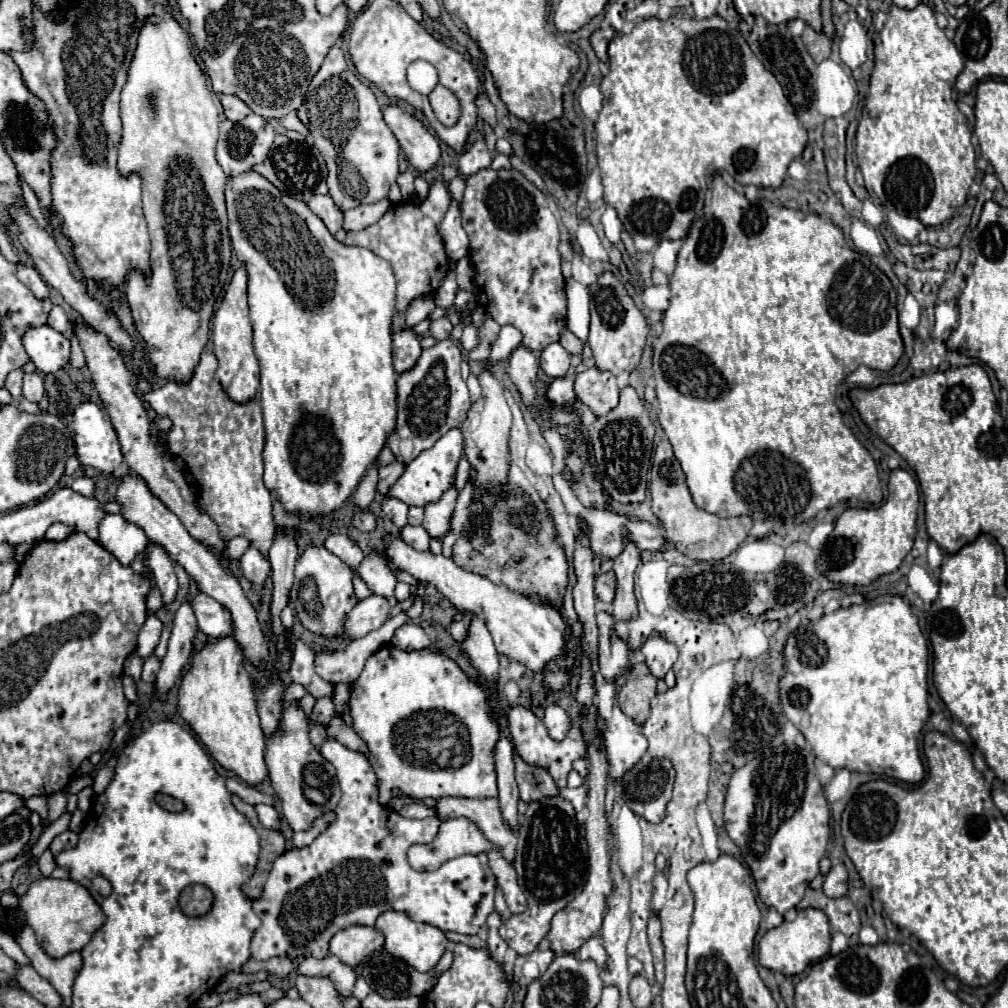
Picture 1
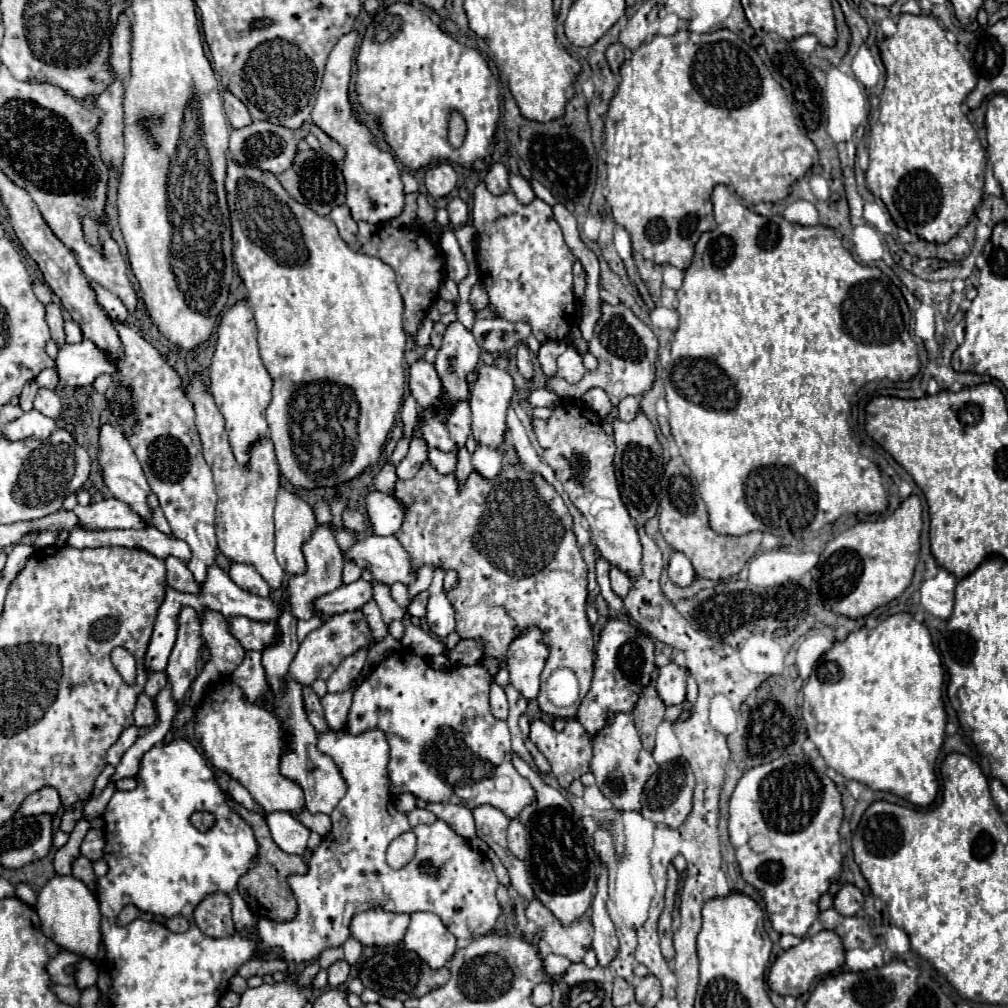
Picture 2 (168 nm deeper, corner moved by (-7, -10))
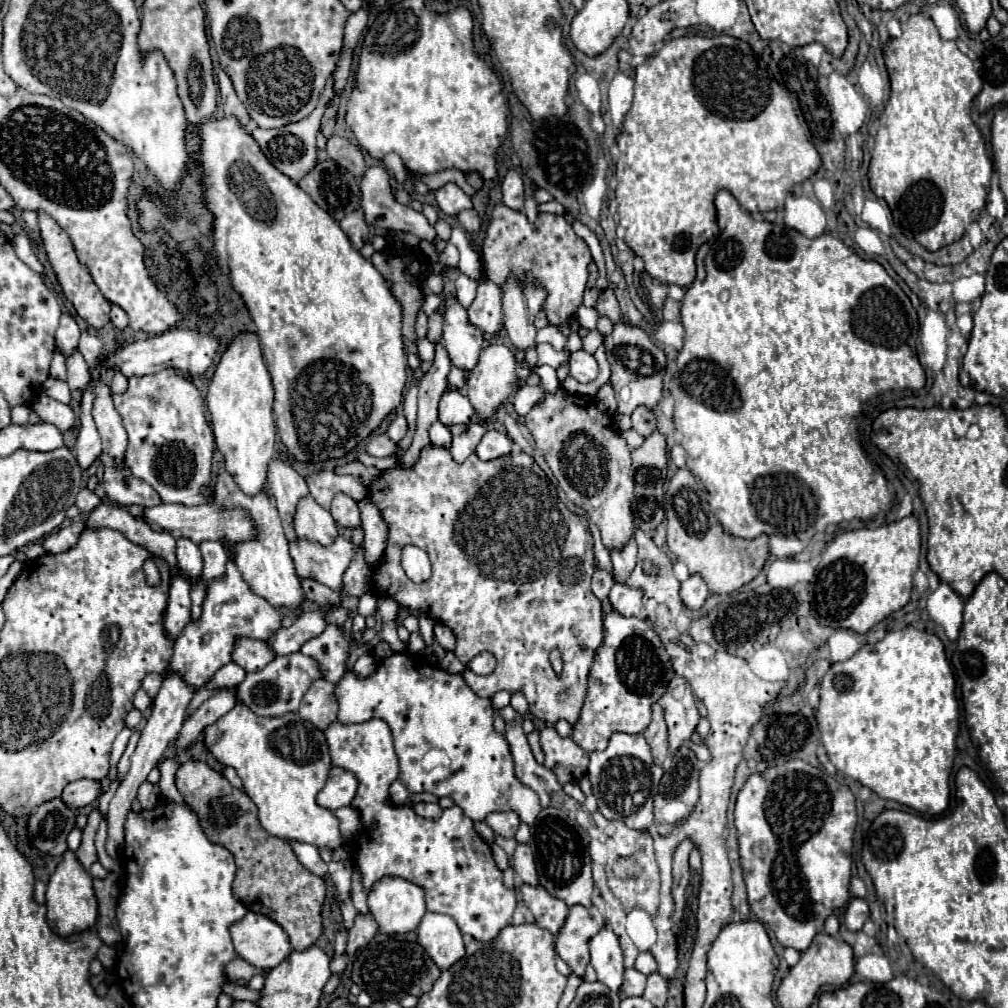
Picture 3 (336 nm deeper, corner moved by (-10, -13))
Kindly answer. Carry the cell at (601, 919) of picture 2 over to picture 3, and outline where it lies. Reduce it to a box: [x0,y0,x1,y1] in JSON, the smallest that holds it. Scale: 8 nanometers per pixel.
[591,925,623,991]

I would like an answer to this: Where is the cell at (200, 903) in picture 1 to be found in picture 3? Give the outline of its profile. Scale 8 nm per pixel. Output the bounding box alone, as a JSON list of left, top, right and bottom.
[231,913,291,969]

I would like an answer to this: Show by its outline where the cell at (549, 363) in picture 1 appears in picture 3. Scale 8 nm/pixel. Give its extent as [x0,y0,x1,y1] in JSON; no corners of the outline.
[569,351,597,383]

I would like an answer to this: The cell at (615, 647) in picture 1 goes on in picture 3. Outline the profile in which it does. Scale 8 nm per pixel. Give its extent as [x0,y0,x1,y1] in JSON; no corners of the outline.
[573,611,673,753]

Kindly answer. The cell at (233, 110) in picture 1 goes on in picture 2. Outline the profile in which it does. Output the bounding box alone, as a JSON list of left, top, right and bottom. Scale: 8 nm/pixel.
[222,90,252,128]

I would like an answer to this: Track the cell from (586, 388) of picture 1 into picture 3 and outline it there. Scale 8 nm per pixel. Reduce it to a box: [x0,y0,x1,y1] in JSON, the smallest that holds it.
[631,405,655,437]

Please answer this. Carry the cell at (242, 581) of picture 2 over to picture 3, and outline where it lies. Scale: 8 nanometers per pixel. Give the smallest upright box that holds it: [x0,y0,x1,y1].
[169,561,281,687]

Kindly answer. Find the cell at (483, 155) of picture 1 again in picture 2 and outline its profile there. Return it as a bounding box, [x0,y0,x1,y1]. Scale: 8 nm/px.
[484,164,510,196]

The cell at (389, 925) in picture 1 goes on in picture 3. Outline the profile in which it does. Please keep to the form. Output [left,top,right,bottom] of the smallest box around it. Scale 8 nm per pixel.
[417,913,465,971]

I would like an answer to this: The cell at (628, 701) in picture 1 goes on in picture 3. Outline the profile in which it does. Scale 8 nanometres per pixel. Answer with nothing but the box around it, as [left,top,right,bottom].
[645,703,669,765]

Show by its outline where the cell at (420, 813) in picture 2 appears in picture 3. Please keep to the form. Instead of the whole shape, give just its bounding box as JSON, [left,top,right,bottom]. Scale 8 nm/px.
[413,803,443,821]

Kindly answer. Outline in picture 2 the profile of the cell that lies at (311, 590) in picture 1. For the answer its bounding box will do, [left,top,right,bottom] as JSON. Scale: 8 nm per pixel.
[288,526,342,620]

